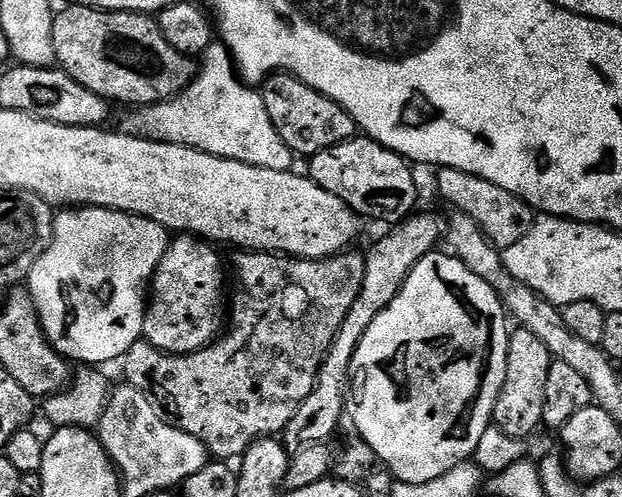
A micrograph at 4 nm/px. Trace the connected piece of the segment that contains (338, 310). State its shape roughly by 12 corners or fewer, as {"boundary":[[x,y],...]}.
{"boundary":[[241,252],[231,325],[124,381],[217,460],[311,396],[366,255]]}

